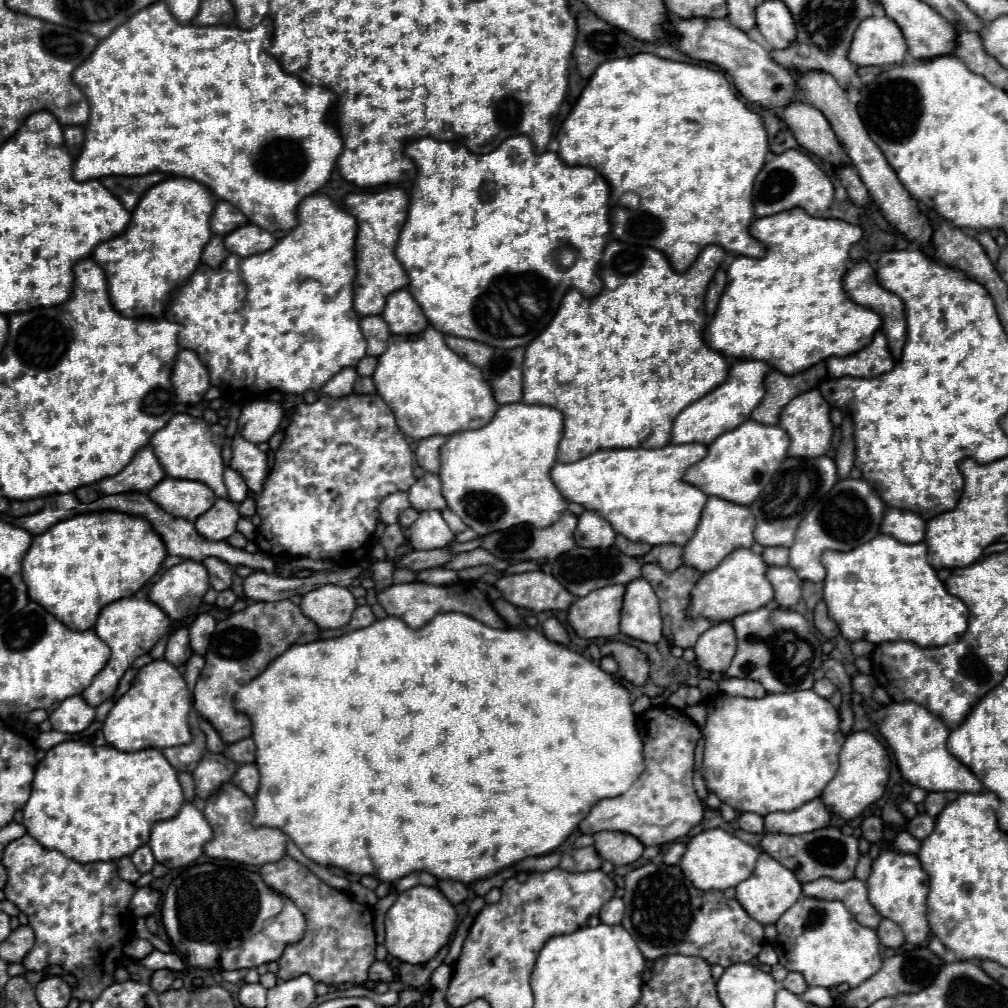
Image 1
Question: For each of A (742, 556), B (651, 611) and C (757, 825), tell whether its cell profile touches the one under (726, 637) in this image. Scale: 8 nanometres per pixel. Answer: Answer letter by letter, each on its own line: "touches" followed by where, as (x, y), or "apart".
A: touches (721, 621)
B: apart
C: apart

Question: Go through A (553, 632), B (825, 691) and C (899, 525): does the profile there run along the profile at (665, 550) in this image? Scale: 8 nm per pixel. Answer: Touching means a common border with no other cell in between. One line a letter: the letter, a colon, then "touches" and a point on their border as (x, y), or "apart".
A: apart
B: apart
C: apart

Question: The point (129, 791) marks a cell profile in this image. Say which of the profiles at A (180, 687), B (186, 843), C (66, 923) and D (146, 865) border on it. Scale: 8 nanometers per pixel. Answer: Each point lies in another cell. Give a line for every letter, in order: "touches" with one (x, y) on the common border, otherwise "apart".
A: touches (133, 751)
B: touches (163, 819)
C: touches (63, 853)
D: touches (137, 848)

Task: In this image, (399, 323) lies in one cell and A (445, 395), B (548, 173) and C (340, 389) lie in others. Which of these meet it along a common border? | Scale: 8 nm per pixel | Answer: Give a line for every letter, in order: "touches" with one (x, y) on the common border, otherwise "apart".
A: touches (411, 334)
B: touches (419, 305)
C: apart

